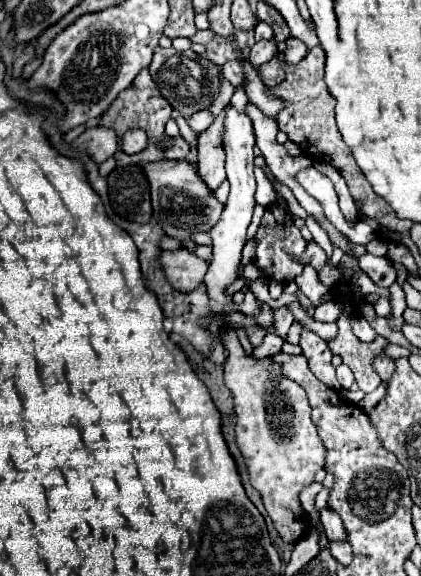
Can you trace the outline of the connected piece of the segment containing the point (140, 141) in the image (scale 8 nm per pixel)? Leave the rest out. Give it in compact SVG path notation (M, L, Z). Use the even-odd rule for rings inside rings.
M133 129L133 131L127 131L123 135L123 151L125 153L137 153L137 151L143 151L145 147L147 147L147 135L145 135L145 131Z

